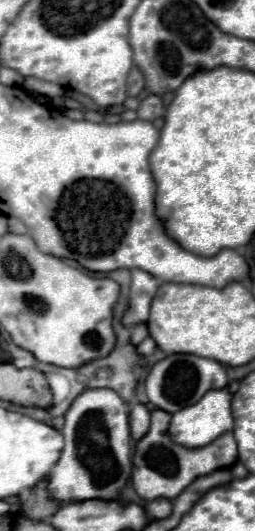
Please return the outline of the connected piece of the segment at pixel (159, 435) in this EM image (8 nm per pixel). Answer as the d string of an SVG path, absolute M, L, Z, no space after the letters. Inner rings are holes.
M155 410L151 414L151 428L149 432L135 444L135 456L133 456L133 488L143 500L155 500L155 498L177 498L195 478L211 474L219 468L231 468L237 462L237 444L233 438L233 432L221 434L215 442L203 446L203 448L185 448L179 444L173 444L173 440L167 434L171 416L167 412Z

